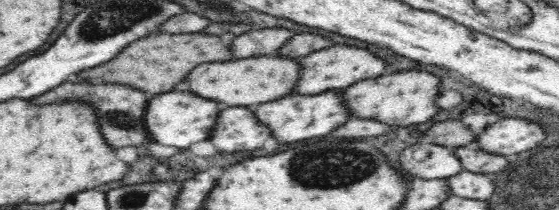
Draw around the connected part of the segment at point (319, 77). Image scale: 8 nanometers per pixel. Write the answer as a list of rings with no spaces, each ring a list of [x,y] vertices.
[[[335,45],[331,49],[321,49],[315,51],[299,61],[301,65],[301,77],[295,85],[293,93],[299,95],[315,95],[315,93],[325,93],[331,89],[343,89],[353,83],[359,83],[363,79],[373,79],[385,71],[385,61],[371,55],[365,49],[357,47],[347,47],[347,45]]]

